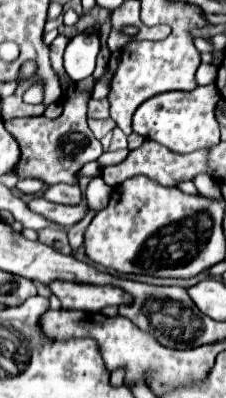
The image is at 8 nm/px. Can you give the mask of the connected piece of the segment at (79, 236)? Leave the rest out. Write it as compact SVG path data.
M91 210L83 222L77 222L75 226L71 226L71 228L69 228L69 232L67 232L67 234L69 234L69 244L71 244L71 248L73 248L73 250L77 250L77 248L81 248L81 246L83 246L83 230L85 230L85 226L91 222L93 214L95 214L95 212Z

